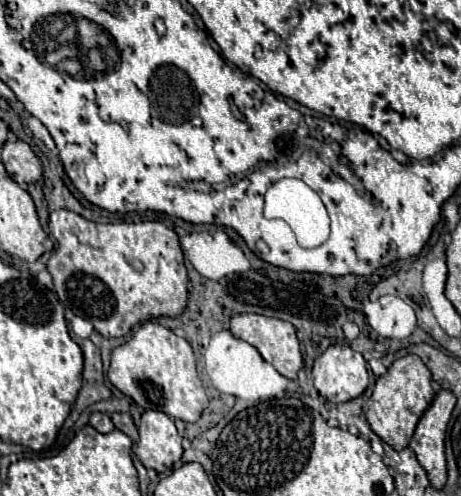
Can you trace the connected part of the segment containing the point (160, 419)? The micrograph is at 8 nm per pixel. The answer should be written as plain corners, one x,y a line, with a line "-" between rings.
148,410
142,414
136,456
146,468
154,468
158,474
168,472
176,462
180,462
182,436
164,412

